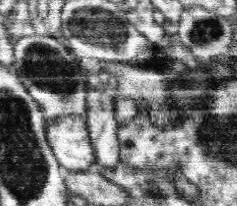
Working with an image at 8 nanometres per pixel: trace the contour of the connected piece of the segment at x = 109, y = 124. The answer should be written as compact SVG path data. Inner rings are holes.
M108 87L104 93L93 88L87 92L85 117L92 147L96 150L96 162L92 169L101 175L105 169L112 173L120 162L120 144L116 132L122 124L114 116L115 102L112 101L111 93Z

